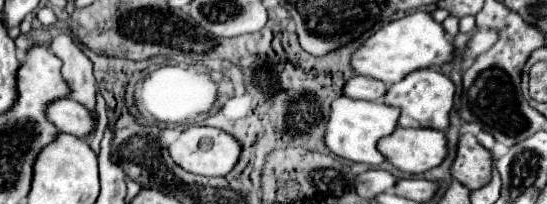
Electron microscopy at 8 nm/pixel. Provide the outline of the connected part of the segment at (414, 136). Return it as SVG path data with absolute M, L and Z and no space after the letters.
M399 128L379 140L379 150L395 168L407 174L423 174L437 168L449 154L445 134L427 128Z

